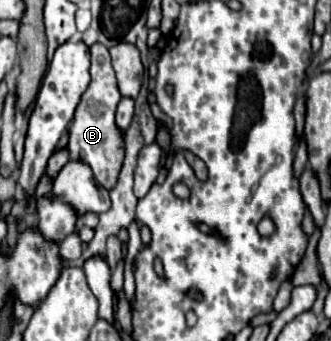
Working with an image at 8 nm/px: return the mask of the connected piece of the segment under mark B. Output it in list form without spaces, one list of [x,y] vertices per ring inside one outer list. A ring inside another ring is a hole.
[[[93,44],[91,46],[91,84],[75,110],[73,122],[67,128],[67,134],[69,134],[67,150],[71,160],[87,164],[93,170],[97,184],[101,184],[107,190],[111,190],[117,184],[119,172],[125,160],[125,134],[115,122],[115,110],[119,100],[121,100],[121,92],[117,86],[115,70],[111,66],[109,50],[103,44]]]

